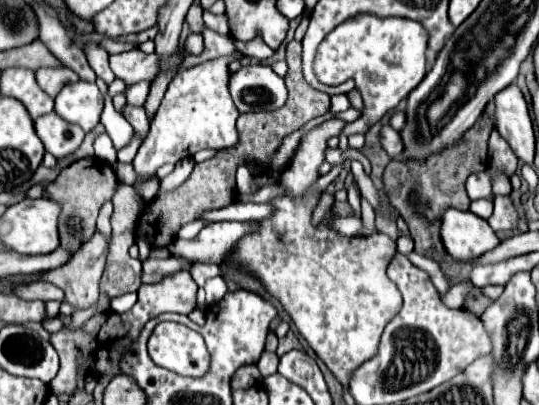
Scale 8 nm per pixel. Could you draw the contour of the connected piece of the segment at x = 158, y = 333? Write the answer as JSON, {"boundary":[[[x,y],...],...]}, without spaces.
{"boundary":[[[159,323],[149,337],[149,355],[159,365],[187,377],[203,377],[209,369],[209,353],[197,331],[179,323]]]}

